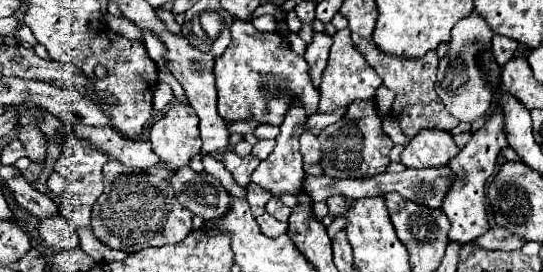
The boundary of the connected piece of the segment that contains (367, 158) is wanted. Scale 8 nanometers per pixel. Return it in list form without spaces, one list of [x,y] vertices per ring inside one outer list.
[[[357,99],[347,107],[347,113],[337,123],[319,133],[323,157],[319,161],[323,173],[333,179],[369,179],[387,171],[389,151],[393,141],[381,129],[381,115],[373,101]]]

